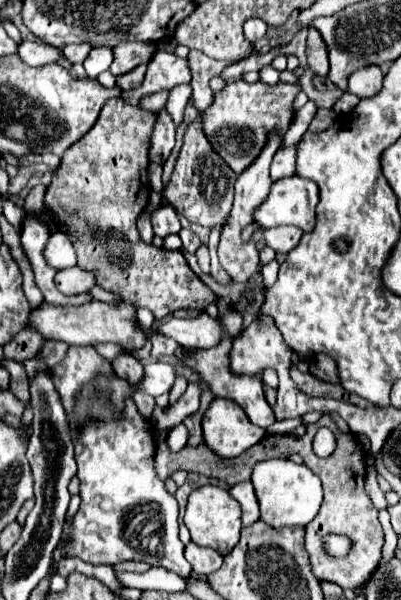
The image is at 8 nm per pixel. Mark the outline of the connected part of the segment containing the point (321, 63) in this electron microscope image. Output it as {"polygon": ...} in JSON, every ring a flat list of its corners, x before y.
{"polygon":[[311,28,309,36,307,36,307,66,313,74,317,74,321,78,325,78,329,72,327,46,323,44,323,40,315,28]]}

